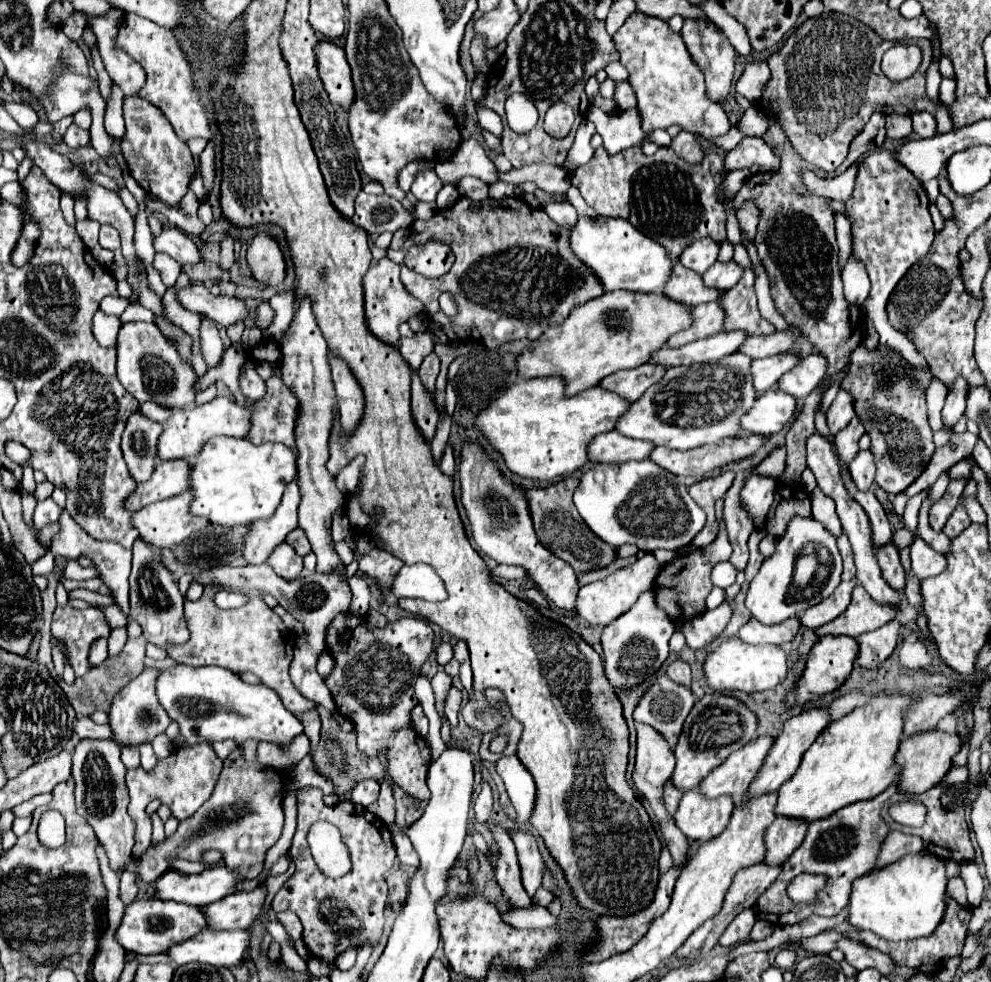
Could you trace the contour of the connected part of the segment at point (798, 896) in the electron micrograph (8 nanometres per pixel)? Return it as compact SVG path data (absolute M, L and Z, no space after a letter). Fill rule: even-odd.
M802 873L796 877L796 881L790 883L788 887L788 895L794 903L814 903L816 901L816 893L826 885L826 877L822 875L808 875Z

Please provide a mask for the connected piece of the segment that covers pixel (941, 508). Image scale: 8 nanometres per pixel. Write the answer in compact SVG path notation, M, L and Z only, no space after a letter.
M952 481L952 483L948 485L946 493L942 495L942 499L940 499L936 505L932 505L932 509L930 509L930 527L932 527L934 531L938 531L938 533L942 531L942 527L946 525L950 513L956 509L958 497L960 497L960 493L964 491L966 483L968 483L968 481Z

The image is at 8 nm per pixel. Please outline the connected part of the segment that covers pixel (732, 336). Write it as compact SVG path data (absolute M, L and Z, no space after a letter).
M720 331L712 337L692 341L678 349L664 345L664 349L658 349L656 353L652 353L648 361L656 361L656 365L664 365L666 369L678 367L678 365L704 363L704 361L718 361L720 357L734 353L744 339L746 339L746 333L742 331L730 331L730 333Z

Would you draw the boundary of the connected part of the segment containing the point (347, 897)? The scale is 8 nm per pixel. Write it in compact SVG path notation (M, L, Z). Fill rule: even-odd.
M300 789L298 791L298 829L290 847L292 861L296 865L294 875L284 883L284 887L276 893L272 907L276 911L294 911L304 925L304 943L310 955L316 955L324 961L336 961L340 953L348 947L360 947L370 943L372 947L378 943L384 929L384 907L388 899L386 871L394 865L396 847L392 843L392 833L388 825L366 811L366 807L356 805L352 801L340 801L328 807L322 801L320 789ZM314 821L330 821L338 825L342 833L342 843L346 845L352 861L352 869L338 879L326 877L318 865L314 863L308 843L306 831Z

